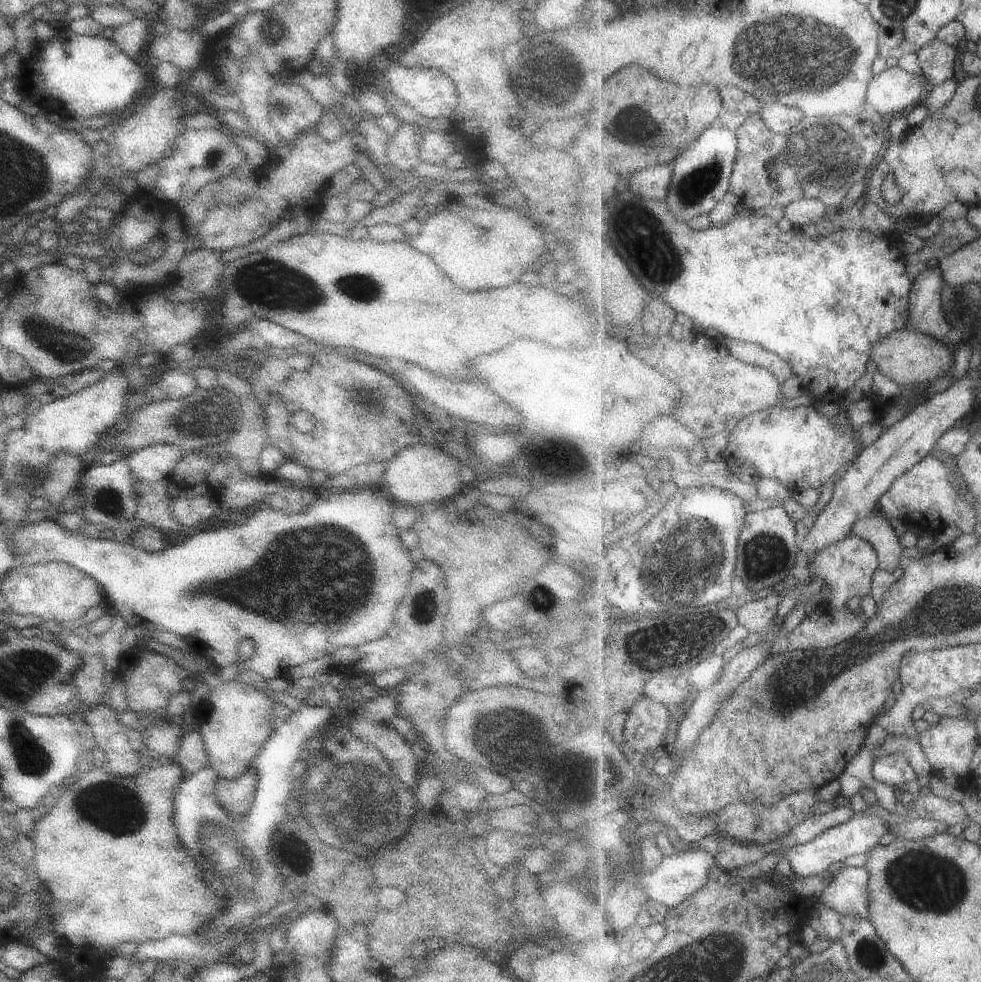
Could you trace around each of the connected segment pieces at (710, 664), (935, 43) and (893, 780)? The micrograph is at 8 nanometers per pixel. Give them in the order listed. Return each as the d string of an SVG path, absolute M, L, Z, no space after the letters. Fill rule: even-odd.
M739 644L736 648L731 648L723 655L712 655L708 660L705 660L703 663L700 663L694 670L692 670L692 676L690 676L690 688L692 690L706 690L710 686L714 686L724 672L724 667L726 662L730 658L738 656L746 646L744 644Z
M937 38L919 50L920 67L923 69L924 76L934 86L944 84L950 78L955 78L956 58L958 58L960 49Z
M903 754L886 755L875 761L873 775L876 780L893 787L902 787L906 783L916 781L919 776L913 764Z

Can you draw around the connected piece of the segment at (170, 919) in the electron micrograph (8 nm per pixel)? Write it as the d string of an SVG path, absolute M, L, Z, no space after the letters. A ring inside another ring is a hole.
M169 760L167 762L160 761L149 765L146 764L141 768L136 778L112 776L112 773L104 766L104 768L92 768L88 774L82 774L72 788L66 788L64 794L62 790L56 794L53 799L54 805L49 807L48 814L36 823L35 835L32 840L35 842L35 865L37 875L41 880L41 884L46 885L52 894L50 903L50 916L48 917L51 924L52 934L62 942L70 944L78 944L88 946L100 946L107 952L112 952L114 947L120 946L122 943L131 942L143 943L146 941L161 941L170 936L182 935L190 940L197 940L201 930L210 925L214 918L218 918L226 906L226 902L222 898L216 896L216 892L211 886L206 886L202 872L198 862L194 860L194 856L184 848L184 843L180 838L175 818L174 818L174 797L178 787L186 780L187 774L184 767L177 760Z

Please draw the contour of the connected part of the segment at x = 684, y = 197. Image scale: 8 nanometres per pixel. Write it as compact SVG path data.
M720 124L710 126L706 134L702 134L675 160L675 175L667 198L672 214L685 223L692 222L700 214L710 214L726 198L726 194L731 192L731 180L738 158L737 131Z

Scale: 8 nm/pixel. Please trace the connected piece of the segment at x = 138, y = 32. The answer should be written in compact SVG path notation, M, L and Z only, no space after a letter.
M134 17L133 19L130 19L130 22L121 24L120 26L115 26L112 28L113 30L113 40L116 42L116 44L129 56L132 57L133 59L136 59L138 61L143 61L140 60L140 54L142 54L142 48L144 46L148 46L148 42L152 42L152 38L150 38L150 34L148 34L148 26L146 26L146 22L144 20L138 20L138 18Z

